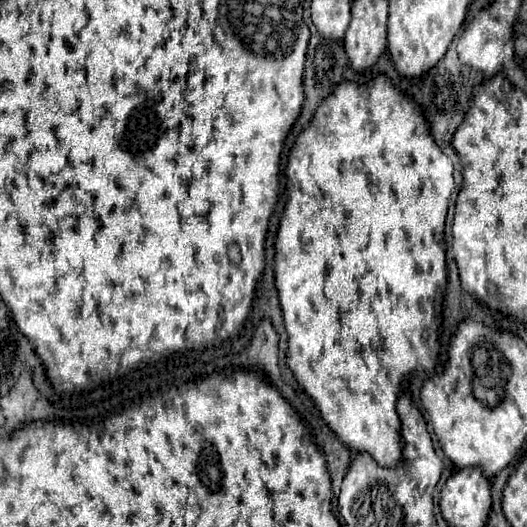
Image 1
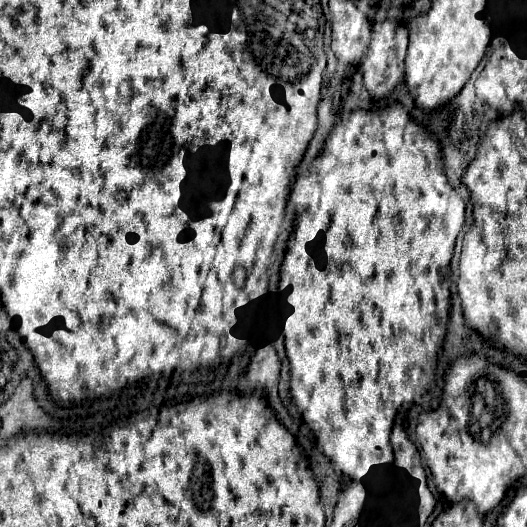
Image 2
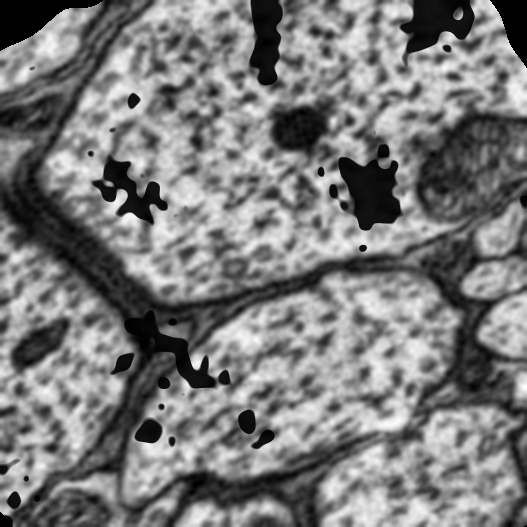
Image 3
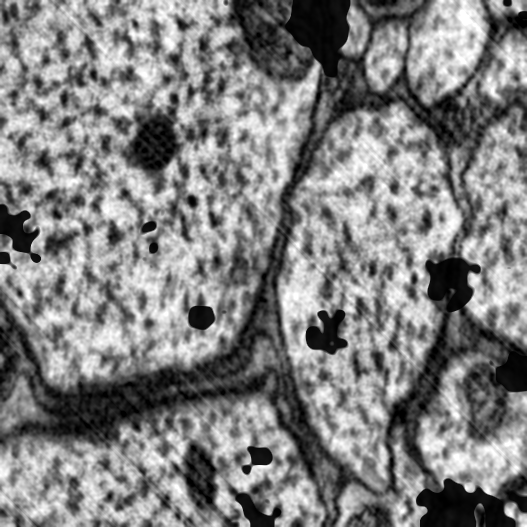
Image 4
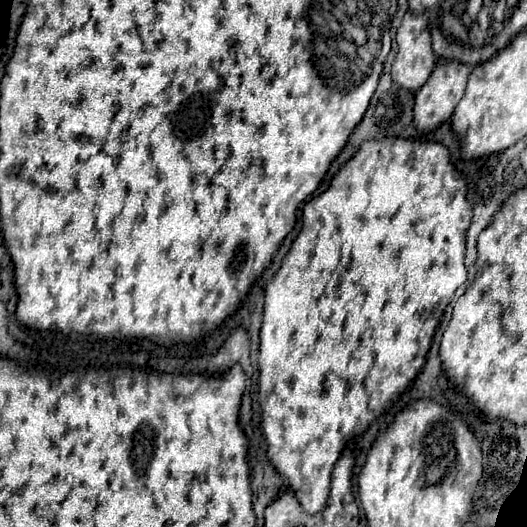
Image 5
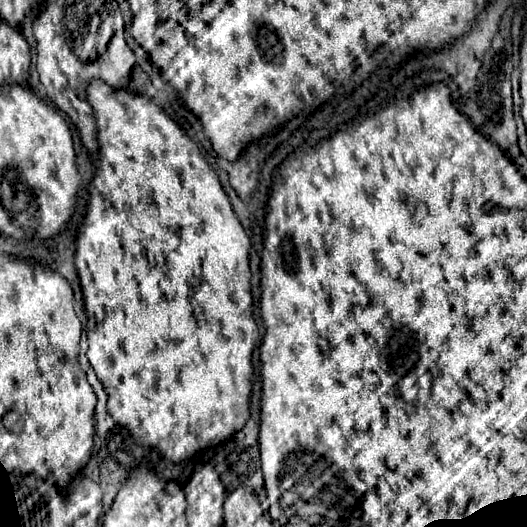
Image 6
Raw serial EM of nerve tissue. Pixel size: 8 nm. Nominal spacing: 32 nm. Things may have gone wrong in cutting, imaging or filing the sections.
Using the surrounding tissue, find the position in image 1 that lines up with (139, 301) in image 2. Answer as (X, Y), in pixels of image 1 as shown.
(135, 284)

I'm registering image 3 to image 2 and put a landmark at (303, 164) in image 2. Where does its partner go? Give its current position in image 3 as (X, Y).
(361, 265)

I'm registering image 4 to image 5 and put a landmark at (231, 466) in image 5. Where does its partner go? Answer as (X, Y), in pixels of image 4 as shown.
(289, 467)

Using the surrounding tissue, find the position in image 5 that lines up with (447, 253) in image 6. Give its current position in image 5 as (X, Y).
(102, 175)

